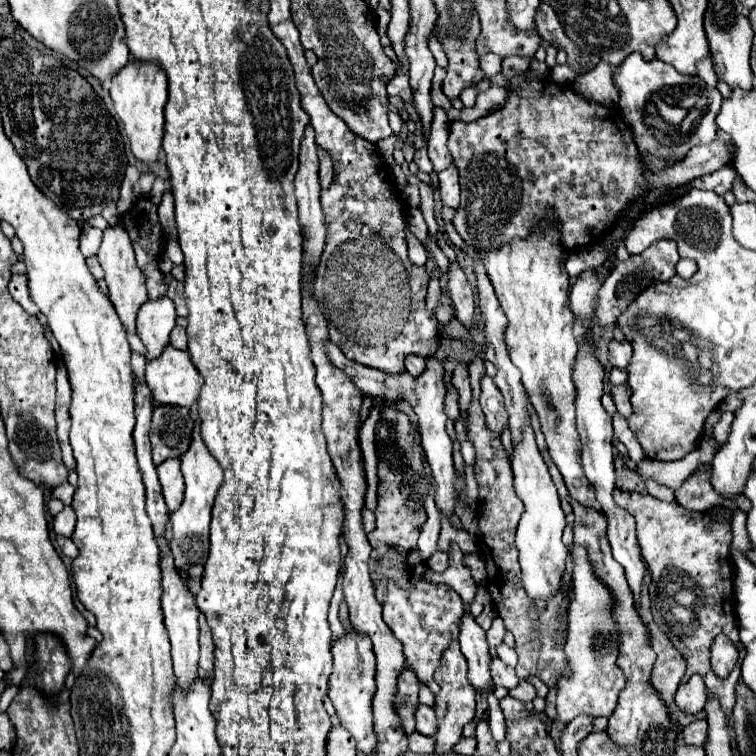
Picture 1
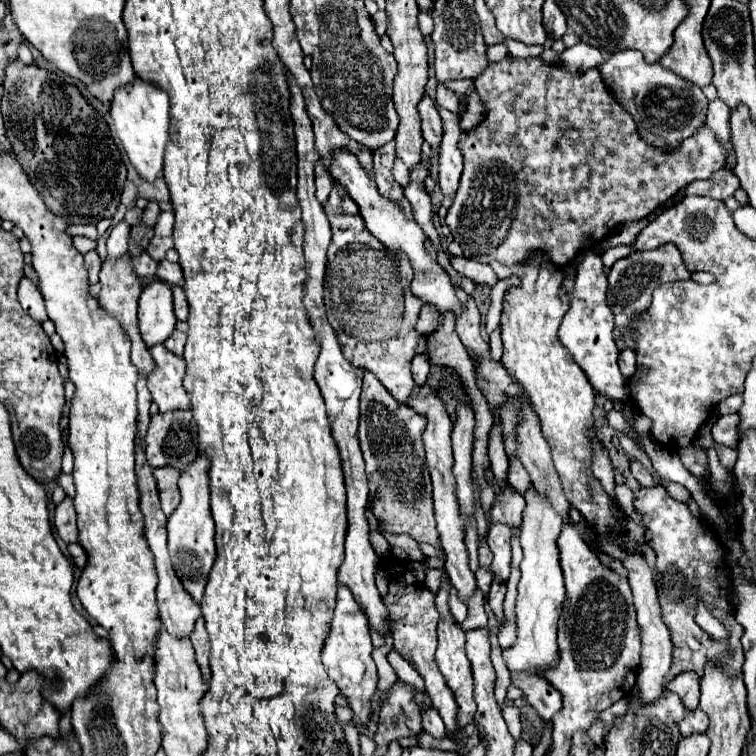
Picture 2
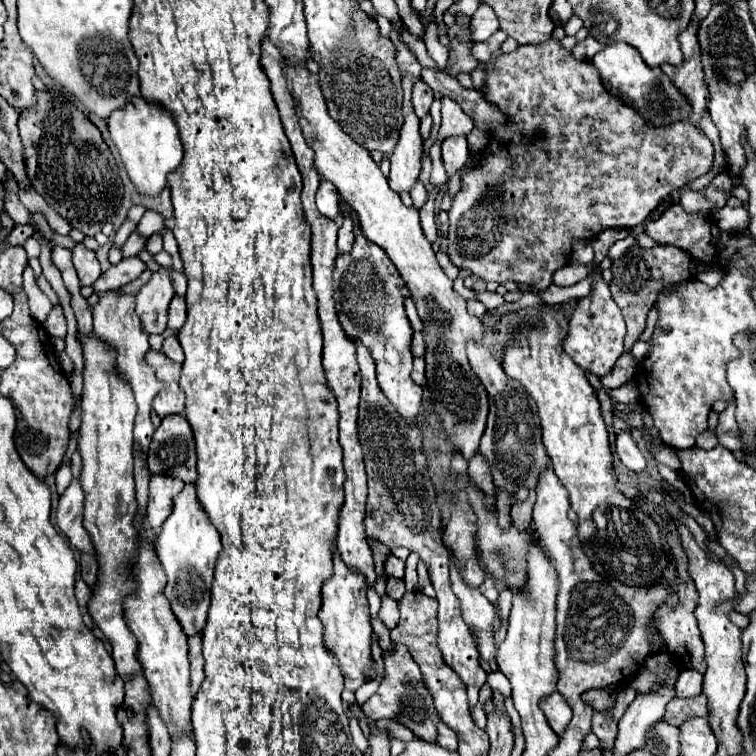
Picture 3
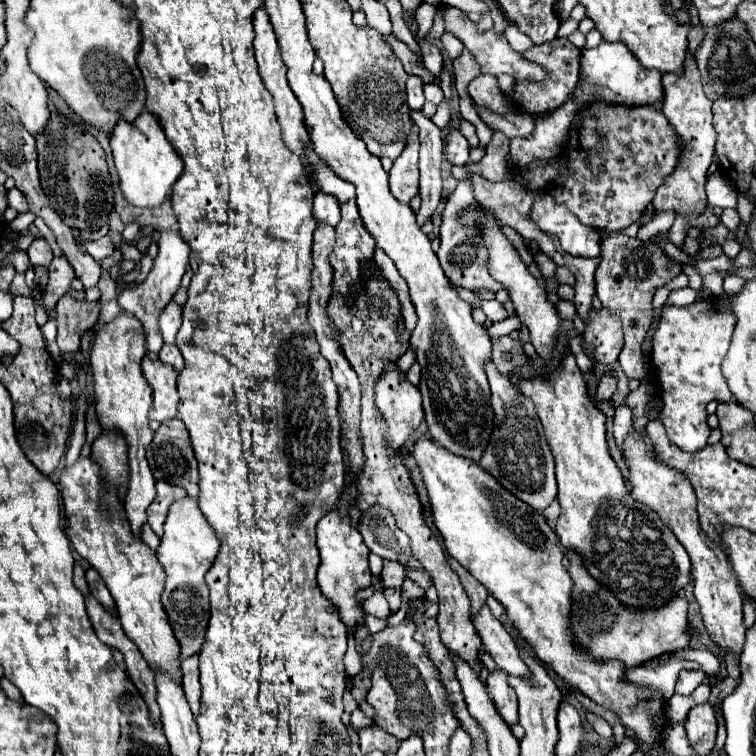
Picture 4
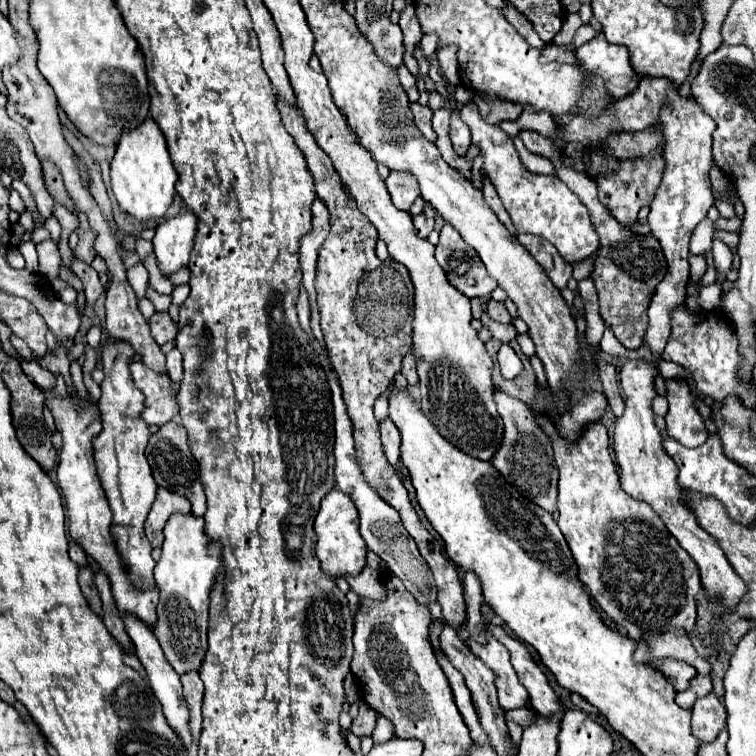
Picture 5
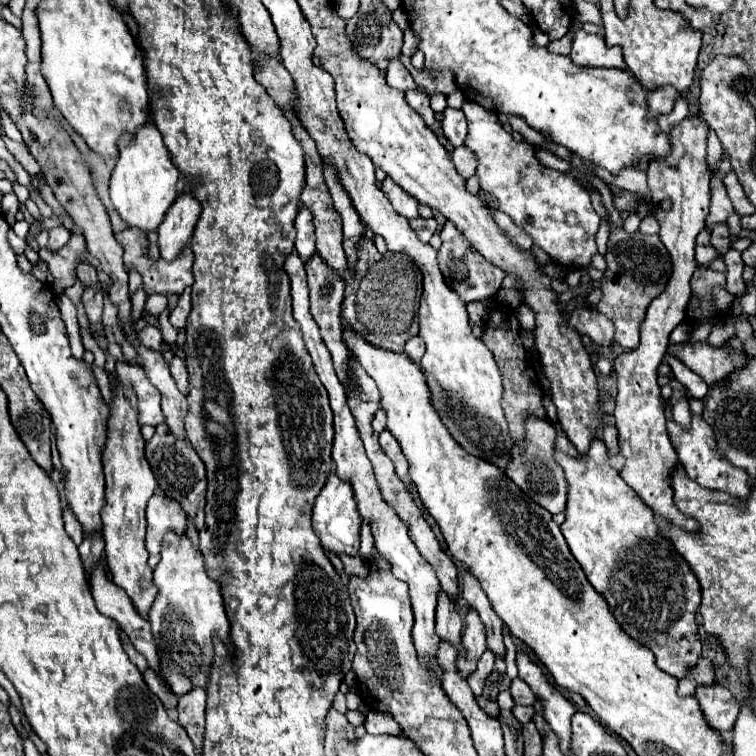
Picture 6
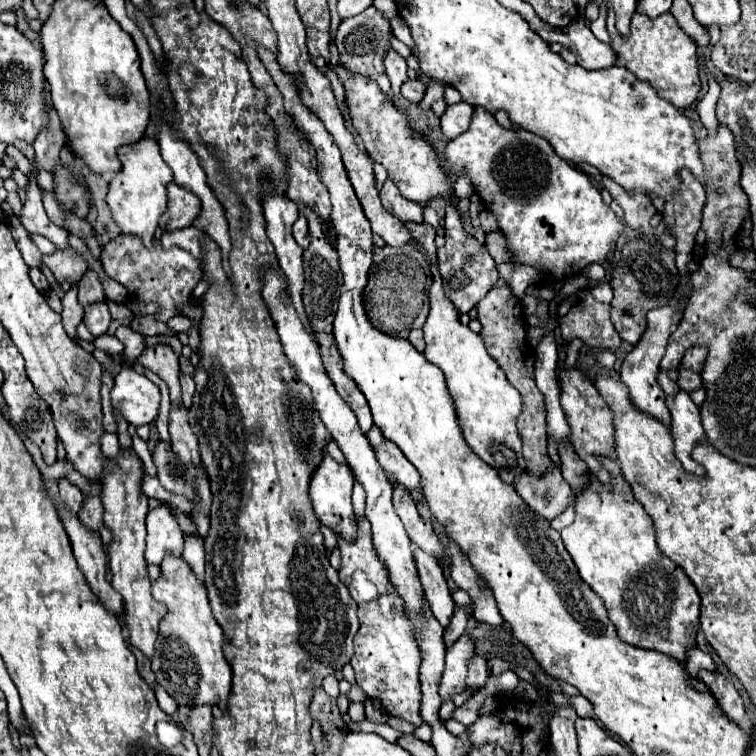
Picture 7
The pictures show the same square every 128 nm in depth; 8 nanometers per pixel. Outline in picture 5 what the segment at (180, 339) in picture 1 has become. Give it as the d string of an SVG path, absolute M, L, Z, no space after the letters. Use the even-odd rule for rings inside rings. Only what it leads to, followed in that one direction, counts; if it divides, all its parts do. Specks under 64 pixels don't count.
M172 348L166 354L166 370L168 370L174 384L178 384L182 380L182 354L178 348Z

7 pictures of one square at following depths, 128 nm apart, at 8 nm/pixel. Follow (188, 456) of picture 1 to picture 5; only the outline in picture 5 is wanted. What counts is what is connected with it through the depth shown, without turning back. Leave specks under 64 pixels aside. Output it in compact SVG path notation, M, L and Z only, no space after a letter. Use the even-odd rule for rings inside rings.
M176 512L170 516L164 526L164 536L162 556L154 566L154 578L160 588L158 622L154 634L166 660L182 676L192 668L200 668L208 650L208 604L212 584L216 582L216 574L220 570L220 542L212 542L204 534L204 518L198 518L192 512Z

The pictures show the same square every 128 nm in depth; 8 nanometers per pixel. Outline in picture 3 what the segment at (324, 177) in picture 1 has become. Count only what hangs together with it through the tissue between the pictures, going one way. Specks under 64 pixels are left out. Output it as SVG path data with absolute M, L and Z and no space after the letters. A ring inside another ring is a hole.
M322 178L322 180L320 180L320 188L318 188L318 192L316 192L316 206L318 206L320 214L330 216L330 218L336 218L336 214L338 214L338 204L340 204L338 198L340 198L340 196L338 196L336 186L334 186L332 182L328 182L328 180Z

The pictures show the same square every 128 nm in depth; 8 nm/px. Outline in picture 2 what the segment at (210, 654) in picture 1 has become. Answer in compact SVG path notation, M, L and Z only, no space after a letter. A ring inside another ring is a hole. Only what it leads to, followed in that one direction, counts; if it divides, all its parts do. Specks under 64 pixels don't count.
M204 618L196 620L196 628L192 634L192 644L196 650L196 660L198 666L202 670L204 680L210 680L210 664L208 664L208 656L210 656L210 640L208 640L208 632L204 628Z

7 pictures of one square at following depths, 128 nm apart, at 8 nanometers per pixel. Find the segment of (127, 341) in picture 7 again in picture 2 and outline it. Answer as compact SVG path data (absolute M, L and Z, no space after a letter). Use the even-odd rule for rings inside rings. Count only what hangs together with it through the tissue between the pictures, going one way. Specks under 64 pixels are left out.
M170 286L172 294L174 294L174 314L178 320L186 320L188 316L188 302L186 302L186 294L180 286Z

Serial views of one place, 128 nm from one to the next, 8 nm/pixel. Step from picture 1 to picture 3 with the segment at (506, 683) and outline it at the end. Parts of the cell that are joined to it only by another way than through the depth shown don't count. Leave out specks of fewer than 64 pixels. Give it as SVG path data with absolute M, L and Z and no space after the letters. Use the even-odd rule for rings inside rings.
M552 692L550 696L546 696L544 700L540 700L540 708L548 718L550 728L554 728L556 734L564 732L564 728L568 726L570 718L572 718L572 710L566 704L564 696L560 692Z

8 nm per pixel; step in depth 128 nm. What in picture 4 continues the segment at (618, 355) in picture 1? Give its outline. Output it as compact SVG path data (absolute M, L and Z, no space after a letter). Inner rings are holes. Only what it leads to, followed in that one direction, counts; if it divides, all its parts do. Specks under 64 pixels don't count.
M606 372L598 384L598 400L610 400L614 392L616 392L616 376L612 372Z

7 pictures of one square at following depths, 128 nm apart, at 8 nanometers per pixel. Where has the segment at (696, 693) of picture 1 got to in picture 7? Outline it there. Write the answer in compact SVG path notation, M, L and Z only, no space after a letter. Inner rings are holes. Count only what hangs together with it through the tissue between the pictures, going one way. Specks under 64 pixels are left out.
M600 456L600 462L612 474L612 488L606 490L604 484L588 472L588 476L590 476L588 486L584 490L580 490L574 500L574 512L576 512L574 524L562 528L562 532L560 532L562 540L566 544L566 550L570 552L582 580L604 600L608 616L614 622L618 636L624 642L638 646L638 648L648 648L648 650L668 654L670 658L684 662L686 646L694 646L694 636L700 628L698 590L694 588L694 584L690 582L686 572L658 550L652 518L646 514L644 506L634 498L630 484L624 480L624 476L614 472L616 470L614 466L618 466L618 462L612 462L604 456ZM634 622L654 622L656 632L642 632L634 626Z

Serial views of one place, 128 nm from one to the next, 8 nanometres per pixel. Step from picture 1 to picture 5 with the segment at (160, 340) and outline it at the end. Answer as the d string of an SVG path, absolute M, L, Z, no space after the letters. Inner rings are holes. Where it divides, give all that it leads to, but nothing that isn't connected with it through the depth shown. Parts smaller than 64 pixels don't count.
M182 210L178 216L164 220L156 228L156 236L152 242L162 276L168 278L188 264L194 234L196 234L196 216L188 210Z

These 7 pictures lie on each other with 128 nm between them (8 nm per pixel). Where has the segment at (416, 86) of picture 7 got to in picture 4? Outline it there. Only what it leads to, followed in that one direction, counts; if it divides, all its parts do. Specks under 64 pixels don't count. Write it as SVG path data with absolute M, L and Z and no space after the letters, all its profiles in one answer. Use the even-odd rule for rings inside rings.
M412 112L412 122L420 130L420 198L422 206L416 214L418 224L422 226L436 206L440 204L442 192L442 178L440 178L440 164L444 160L444 142L442 132L430 118L422 112Z

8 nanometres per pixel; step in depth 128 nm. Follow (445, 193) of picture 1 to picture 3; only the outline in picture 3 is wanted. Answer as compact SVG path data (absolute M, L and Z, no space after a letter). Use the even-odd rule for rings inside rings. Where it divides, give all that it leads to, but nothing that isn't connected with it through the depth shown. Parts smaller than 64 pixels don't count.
M452 136L442 142L442 162L448 176L454 176L468 160L468 144L464 136Z

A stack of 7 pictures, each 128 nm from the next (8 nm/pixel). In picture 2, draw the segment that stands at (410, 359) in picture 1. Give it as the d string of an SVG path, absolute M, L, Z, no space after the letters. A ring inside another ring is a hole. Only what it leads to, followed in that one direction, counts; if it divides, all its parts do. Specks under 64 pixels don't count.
M418 354L412 360L412 378L416 384L424 384L430 370L430 358L426 354Z

